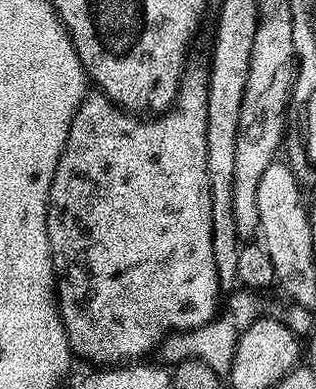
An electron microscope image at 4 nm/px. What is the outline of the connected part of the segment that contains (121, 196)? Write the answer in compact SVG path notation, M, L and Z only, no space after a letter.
M191 63L186 71L182 73L182 82L178 85L178 97L174 100L173 106L167 108L165 112L155 115L153 118L143 118L141 115L127 112L125 108L119 108L117 104L113 104L102 92L97 90L87 91L86 97L80 102L80 106L76 110L76 114L72 118L72 126L68 130L68 138L66 145L62 151L60 162L56 166L56 174L52 178L52 186L50 187L50 201L46 203L46 233L48 234L48 242L50 243L50 257L54 263L54 275L56 277L56 303L58 313L62 315L62 325L66 331L66 337L70 343L70 351L75 357L78 356L82 360L91 360L94 366L118 366L123 362L134 362L139 358L146 358L150 351L152 353L162 343L164 337L171 330L187 330L200 327L215 318L220 308L220 300L218 304L218 296L220 297L220 289L218 286L218 271L216 270L216 262L212 258L212 194L210 193L210 183L208 182L208 158L206 157L206 127L208 126L208 78L210 73L207 65Z

